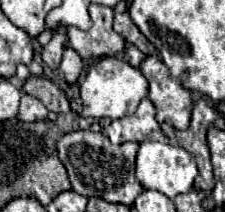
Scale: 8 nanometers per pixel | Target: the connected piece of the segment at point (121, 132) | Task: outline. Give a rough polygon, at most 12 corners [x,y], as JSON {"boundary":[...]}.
{"boundary":[[154,104],[114,120],[106,134],[112,144],[162,140]]}

